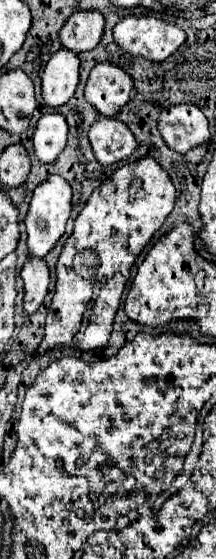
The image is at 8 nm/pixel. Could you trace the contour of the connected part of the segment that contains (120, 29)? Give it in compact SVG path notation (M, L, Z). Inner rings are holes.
M126 16L114 26L114 40L132 56L166 60L184 44L186 34L154 16Z

